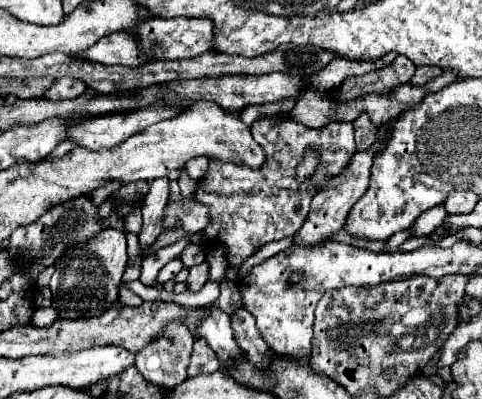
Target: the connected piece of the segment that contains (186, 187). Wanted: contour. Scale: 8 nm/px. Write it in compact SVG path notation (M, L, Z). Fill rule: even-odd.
M181 172L181 178L179 178L179 186L181 189L181 198L193 198L194 188L197 186L198 181L189 177L187 172Z

